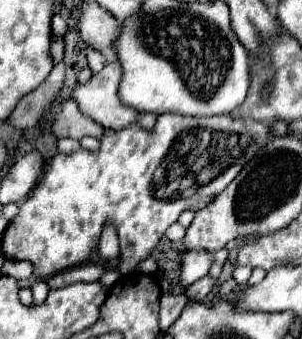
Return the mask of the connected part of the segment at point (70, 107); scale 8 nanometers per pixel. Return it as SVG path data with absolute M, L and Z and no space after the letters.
M66 100L62 108L56 114L56 120L52 124L52 134L58 138L74 138L80 140L84 136L102 136L102 126L92 122L88 116L84 116L74 100Z

